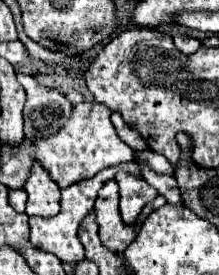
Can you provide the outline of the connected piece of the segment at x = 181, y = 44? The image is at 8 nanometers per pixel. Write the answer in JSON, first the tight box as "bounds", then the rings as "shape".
{"bounds":[174,36,200,56],"shape":[[[174,36],[174,44],[176,44],[176,48],[182,52],[182,54],[186,54],[186,56],[190,56],[190,54],[194,54],[198,48],[200,48],[200,40],[196,40],[196,38],[190,38],[190,36]]]}

